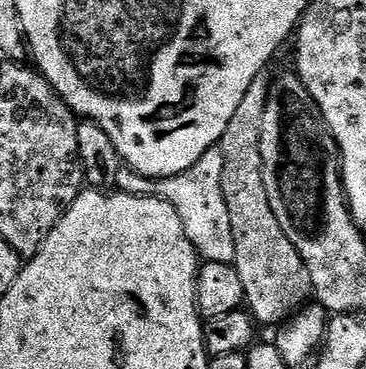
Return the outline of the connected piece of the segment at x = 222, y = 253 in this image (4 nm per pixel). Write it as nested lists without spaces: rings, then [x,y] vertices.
[[[215,146],[191,169],[166,179],[149,179],[137,171],[122,169],[117,178],[116,190],[127,195],[142,195],[152,199],[162,199],[175,205],[183,229],[206,263],[232,263],[235,261],[235,237],[231,233],[231,213],[227,213],[227,201],[223,201],[223,153],[220,146]]]

